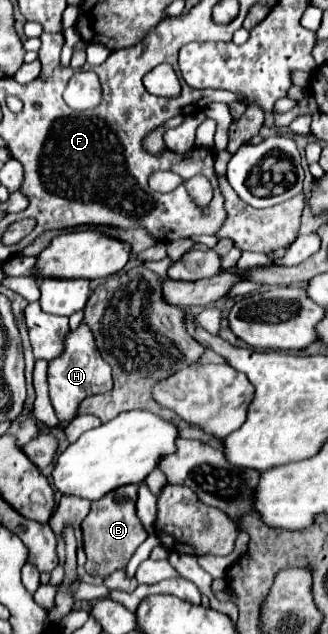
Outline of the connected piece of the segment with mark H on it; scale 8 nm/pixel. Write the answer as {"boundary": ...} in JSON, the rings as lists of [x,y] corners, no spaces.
{"boundary":[[[81,323],[77,331],[71,331],[67,335],[65,355],[61,355],[61,359],[49,361],[47,375],[49,375],[49,397],[59,421],[71,421],[73,417],[77,417],[77,407],[85,397],[107,393],[113,387],[111,367],[109,363],[105,363],[105,359],[101,359],[101,353],[95,347],[95,339],[85,323]]]}

